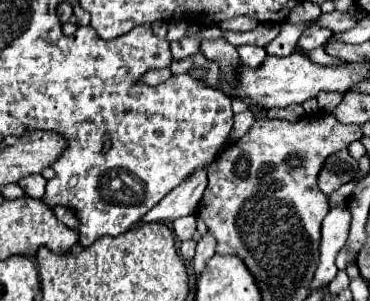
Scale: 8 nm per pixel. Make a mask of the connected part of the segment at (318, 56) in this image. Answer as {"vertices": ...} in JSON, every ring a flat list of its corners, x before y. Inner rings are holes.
{"vertices":[[319,47,319,49,315,49,315,51,309,51,307,55,309,55,311,61,315,61,315,63,319,63,319,65,349,65,347,61,339,61,339,59,329,57,323,47]]}

